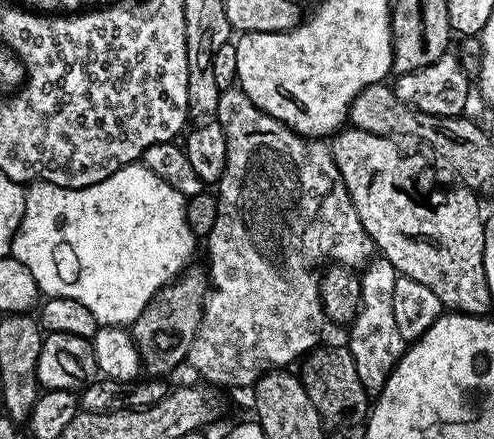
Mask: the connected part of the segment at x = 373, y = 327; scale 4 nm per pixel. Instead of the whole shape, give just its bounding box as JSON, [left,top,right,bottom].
[346,257,406,397]

